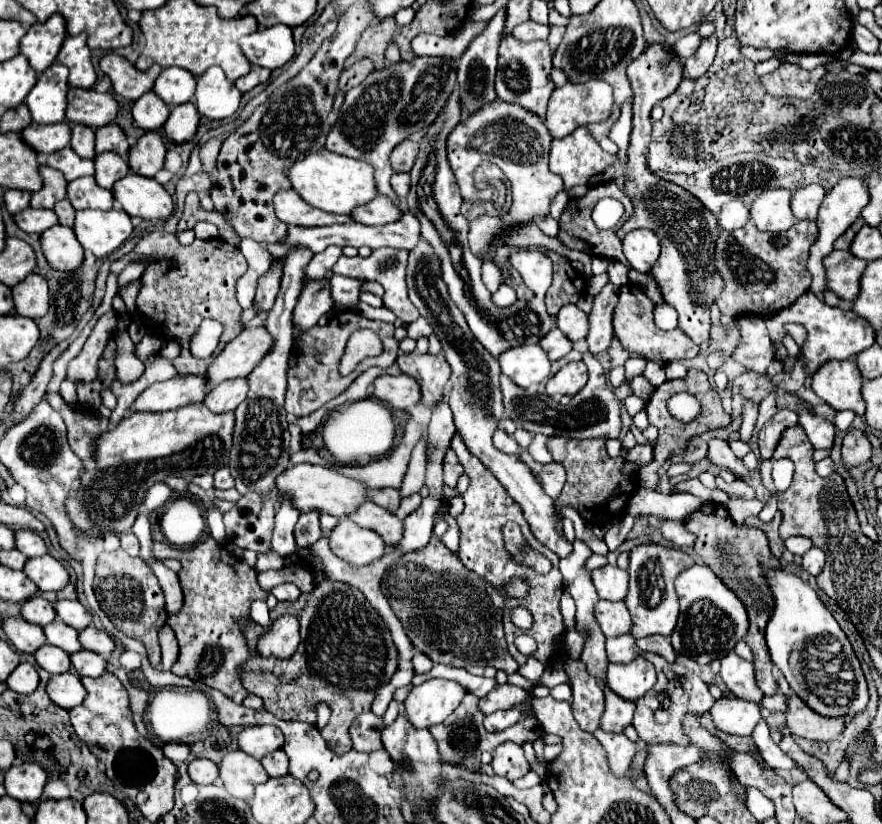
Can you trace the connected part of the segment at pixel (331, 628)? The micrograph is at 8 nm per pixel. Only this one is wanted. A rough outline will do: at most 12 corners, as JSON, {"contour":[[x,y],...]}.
{"contour":[[324,580],[288,660],[250,658],[242,684],[282,720],[316,722],[326,744],[398,668],[390,632],[358,588]]}

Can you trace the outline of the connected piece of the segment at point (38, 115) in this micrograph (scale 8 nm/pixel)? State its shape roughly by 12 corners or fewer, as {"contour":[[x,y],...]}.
{"contour":[[48,66],[24,100],[36,124],[64,120],[68,70]]}

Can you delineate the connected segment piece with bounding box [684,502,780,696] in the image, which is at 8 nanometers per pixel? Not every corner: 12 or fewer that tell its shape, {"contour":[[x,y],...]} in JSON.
{"contour":[[706,502],[684,520],[694,552],[742,600],[756,682],[778,690],[764,628],[774,610],[766,534]]}

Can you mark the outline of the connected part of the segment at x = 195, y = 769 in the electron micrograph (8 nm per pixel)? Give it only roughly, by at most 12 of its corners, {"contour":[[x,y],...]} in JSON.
{"contour":[[196,758],[188,766],[194,784],[214,784],[218,766]]}

